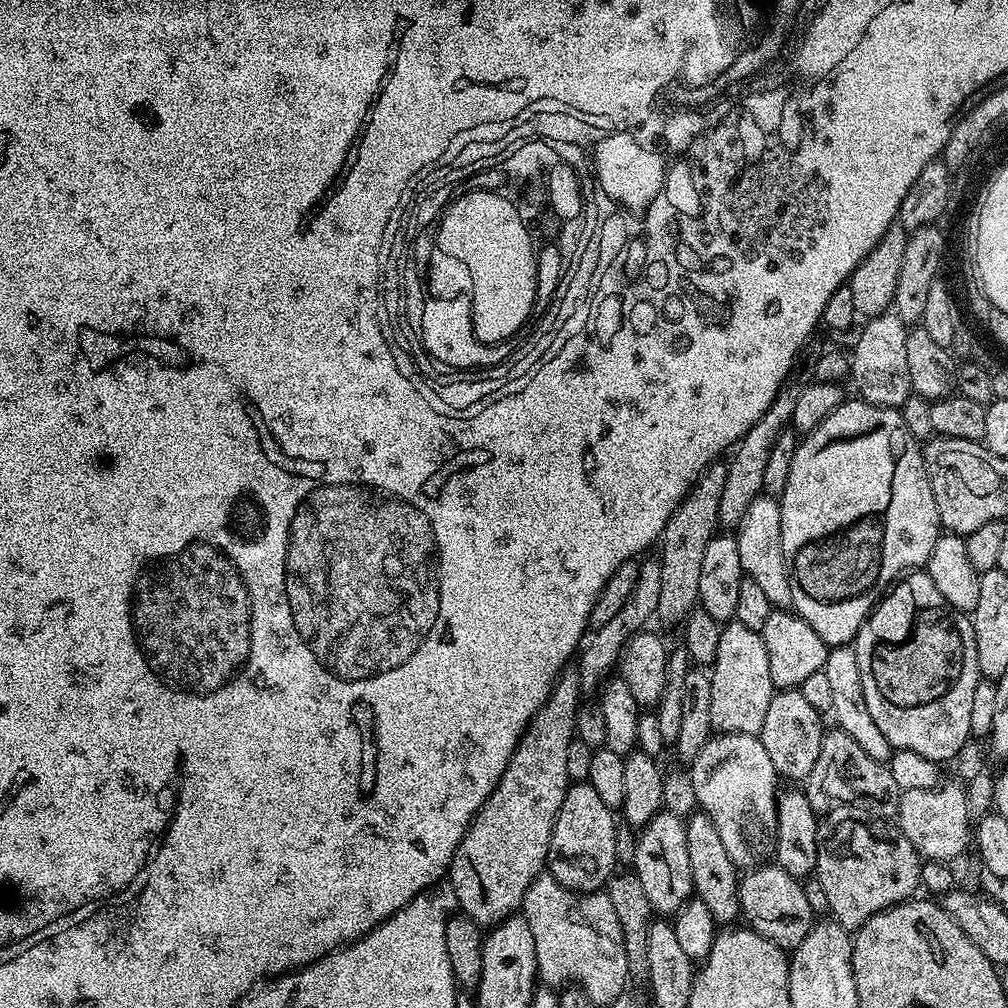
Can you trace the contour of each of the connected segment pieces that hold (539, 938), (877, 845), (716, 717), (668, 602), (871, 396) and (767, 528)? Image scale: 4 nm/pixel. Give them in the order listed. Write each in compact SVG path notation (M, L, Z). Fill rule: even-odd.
M541 874L537 876L536 881L529 886L526 892L526 898L522 905L522 915L526 918L526 922L530 922L530 934L534 934L534 948L536 950L536 967L538 976L545 985L548 986L575 986L583 990L589 998L593 1000L597 1006L610 1006L620 997L626 990L624 984L630 980L628 971L628 963L626 962L626 946L624 945L624 934L622 932L622 922L618 922L618 914L614 910L614 906L610 902L607 891L601 890L598 892L578 893L571 892L570 889L560 885L558 880L555 880L551 874Z
M852 806L837 807L840 809L830 813L825 824L823 821L823 839L832 841L821 847L814 876L821 880L826 890L831 915L836 923L855 930L874 914L917 895L921 887L922 857L899 827L892 825L891 828L888 825L891 823L879 815L868 816L864 808L848 807Z
M739 622L729 623L720 633L720 646L710 679L710 718L713 729L720 734L759 734L768 717L774 695L774 685L770 678L770 654L766 652L763 635L757 629L747 628Z
M716 462L701 475L692 486L680 508L672 515L672 521L664 528L662 545L664 556L661 557L662 594L658 598L656 616L665 616L672 624L683 625L693 612L697 611L699 583L702 573L702 558L706 546L717 535L720 515L718 508L722 502L722 490L726 486L728 469L723 463Z
M895 311L881 312L867 321L868 325L856 340L856 349L850 352L850 380L856 383L859 399L883 408L901 409L914 395L910 378L910 358L906 350L909 329Z
M768 494L761 495L750 506L744 523L739 527L736 542L747 579L758 582L758 586L766 594L766 598L770 598L772 605L777 609L784 610L792 604L794 581L790 571L789 553L784 553L786 545L782 534L780 505L771 498L773 499Z

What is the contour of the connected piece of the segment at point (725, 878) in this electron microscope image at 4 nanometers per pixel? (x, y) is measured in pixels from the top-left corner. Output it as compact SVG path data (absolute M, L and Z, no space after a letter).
M697 810L686 820L686 846L690 850L690 872L692 874L692 887L698 893L698 898L706 902L717 925L728 926L731 920L738 921L742 916L740 906L740 882L738 869L730 854L726 854L726 845L718 834L718 826L703 810Z

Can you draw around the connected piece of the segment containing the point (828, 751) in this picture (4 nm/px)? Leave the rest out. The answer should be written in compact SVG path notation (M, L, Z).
M832 730L825 735L818 762L814 766L810 779L807 781L809 793L817 792L820 796L829 796L836 802L848 802L851 796L869 796L876 800L880 808L884 808L883 815L888 818L897 815L900 806L901 789L894 778L891 767L883 760L870 758L850 734L839 730Z

